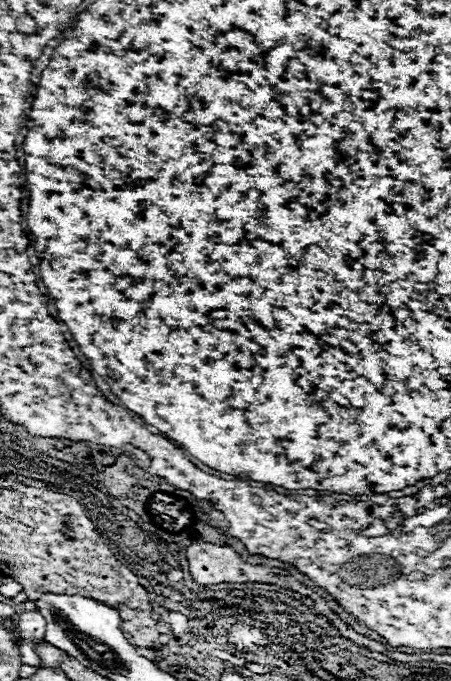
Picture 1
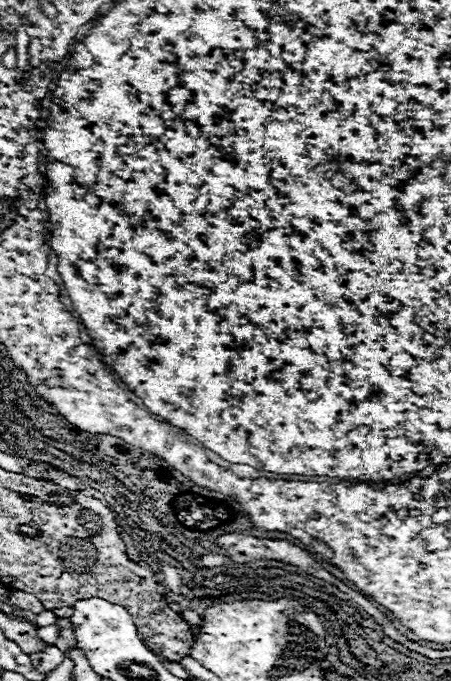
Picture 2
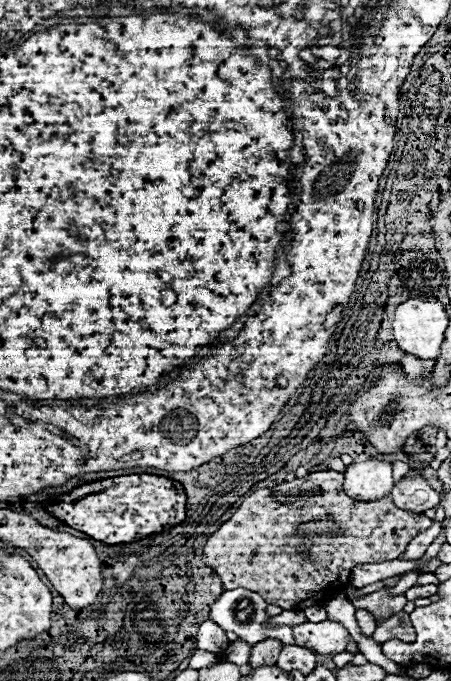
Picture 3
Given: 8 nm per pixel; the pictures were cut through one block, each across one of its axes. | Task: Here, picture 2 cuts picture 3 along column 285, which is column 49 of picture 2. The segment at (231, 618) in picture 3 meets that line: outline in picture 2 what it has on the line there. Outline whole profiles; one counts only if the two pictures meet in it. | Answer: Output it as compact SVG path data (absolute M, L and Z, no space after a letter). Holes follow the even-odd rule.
M56 624L46 626L46 628L38 628L38 636L40 636L46 644L54 644L56 638L58 638L58 634L60 634L60 628L58 628Z

